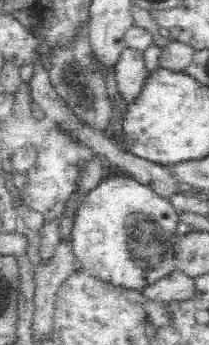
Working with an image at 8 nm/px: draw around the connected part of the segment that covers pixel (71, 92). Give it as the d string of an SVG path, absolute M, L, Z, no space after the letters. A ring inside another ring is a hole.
M88 27L83 28L81 37L70 50L52 52L49 56L51 67L48 72L52 87L80 119L104 131L112 118L112 101L99 73L99 65L90 52Z

